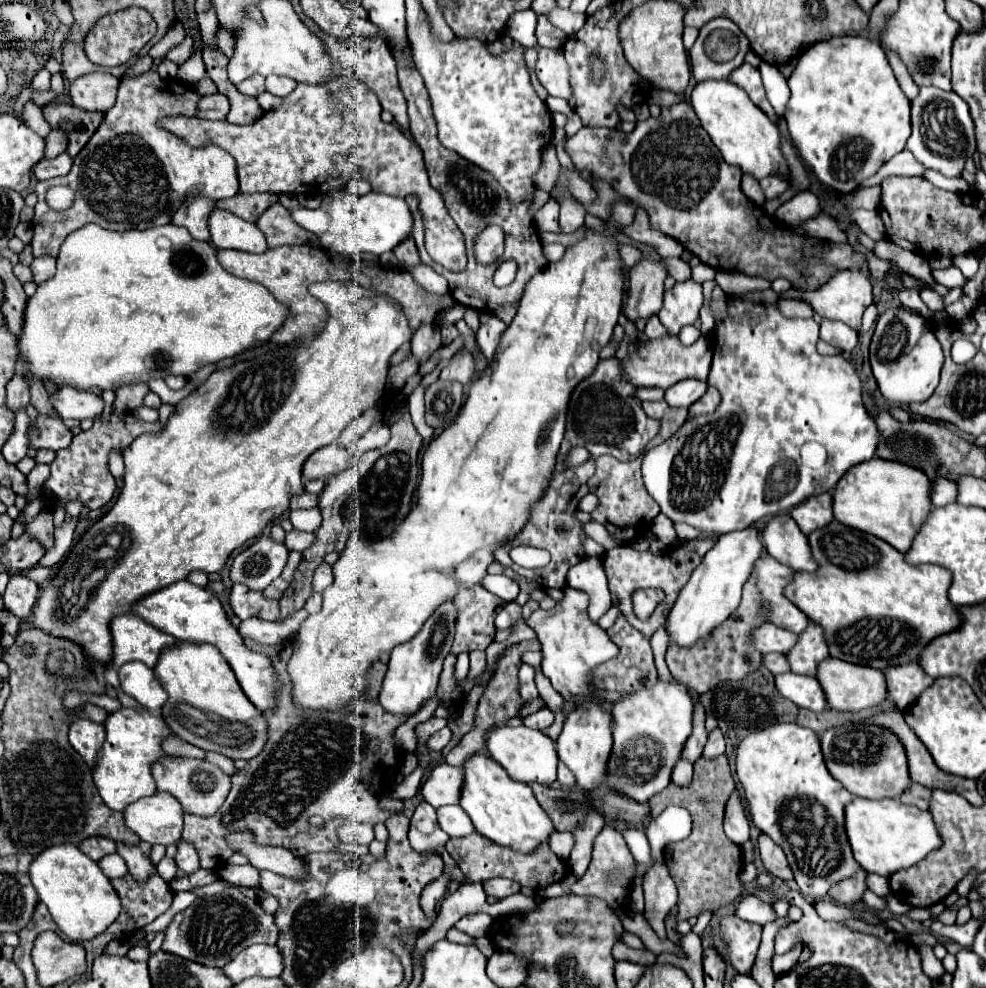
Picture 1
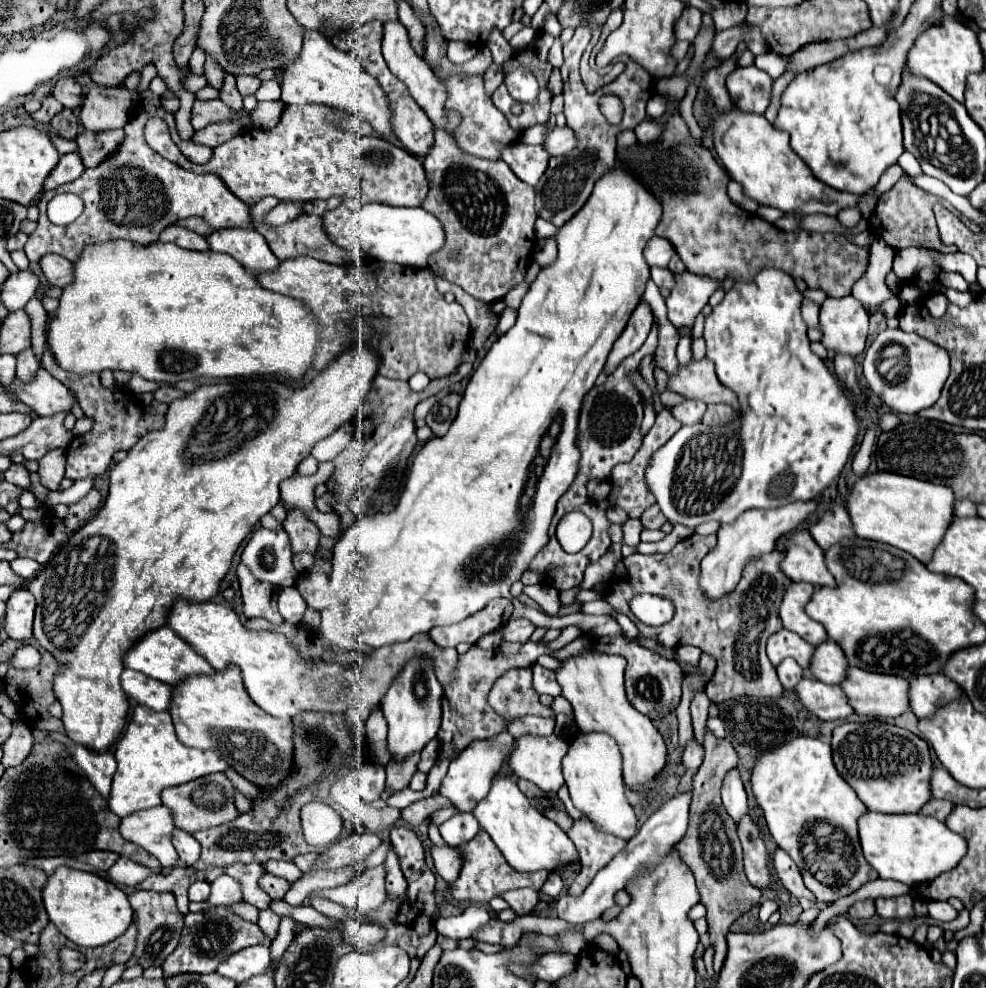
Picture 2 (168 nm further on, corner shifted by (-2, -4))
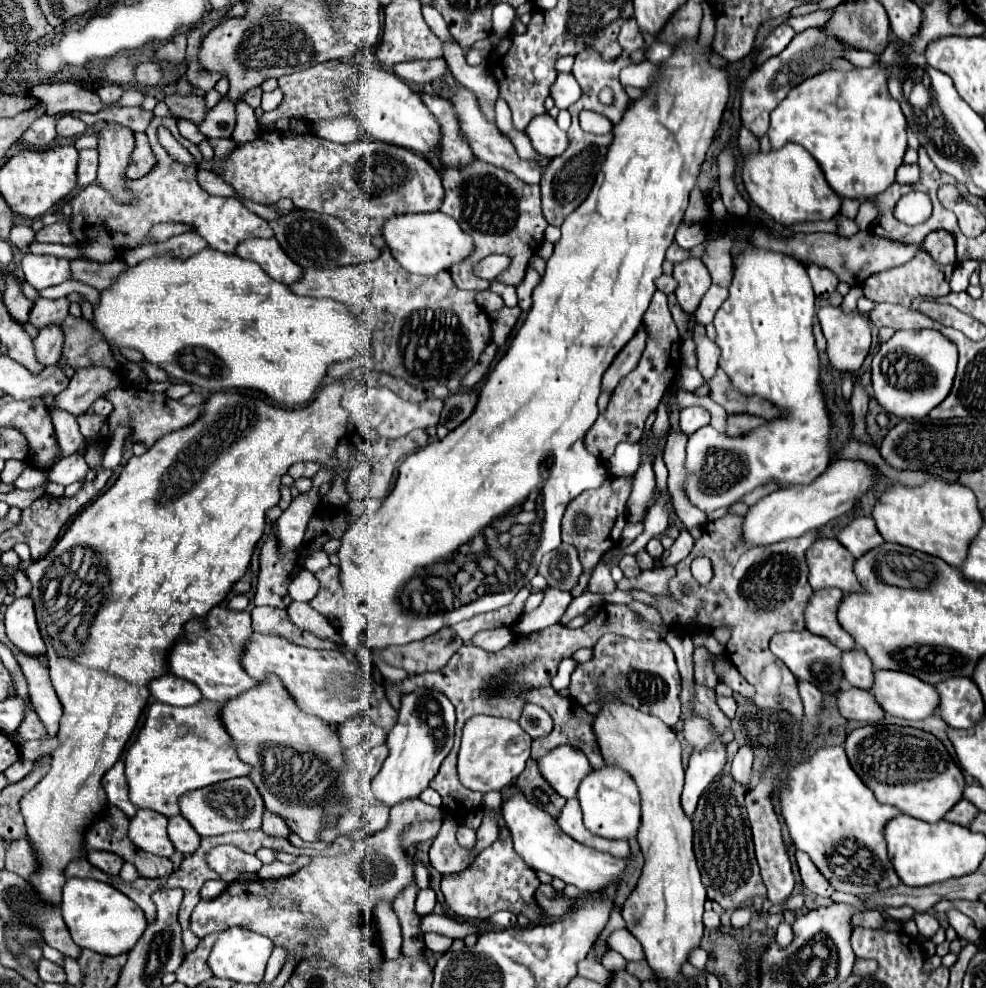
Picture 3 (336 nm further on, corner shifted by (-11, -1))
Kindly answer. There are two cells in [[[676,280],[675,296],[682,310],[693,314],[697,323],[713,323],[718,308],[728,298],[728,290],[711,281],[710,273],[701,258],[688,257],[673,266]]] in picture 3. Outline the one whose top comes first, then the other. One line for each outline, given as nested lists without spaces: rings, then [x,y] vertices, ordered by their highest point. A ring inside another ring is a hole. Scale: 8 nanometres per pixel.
[[[688,257],[673,266],[673,277],[677,282],[677,302],[685,313],[692,315],[712,285],[710,273],[701,258]]]
[[[714,283],[710,285],[706,294],[704,294],[698,309],[693,313],[697,323],[703,324],[703,326],[711,324],[711,322],[713,323],[718,308],[720,308],[722,303],[728,298],[727,292],[728,290],[724,287]]]

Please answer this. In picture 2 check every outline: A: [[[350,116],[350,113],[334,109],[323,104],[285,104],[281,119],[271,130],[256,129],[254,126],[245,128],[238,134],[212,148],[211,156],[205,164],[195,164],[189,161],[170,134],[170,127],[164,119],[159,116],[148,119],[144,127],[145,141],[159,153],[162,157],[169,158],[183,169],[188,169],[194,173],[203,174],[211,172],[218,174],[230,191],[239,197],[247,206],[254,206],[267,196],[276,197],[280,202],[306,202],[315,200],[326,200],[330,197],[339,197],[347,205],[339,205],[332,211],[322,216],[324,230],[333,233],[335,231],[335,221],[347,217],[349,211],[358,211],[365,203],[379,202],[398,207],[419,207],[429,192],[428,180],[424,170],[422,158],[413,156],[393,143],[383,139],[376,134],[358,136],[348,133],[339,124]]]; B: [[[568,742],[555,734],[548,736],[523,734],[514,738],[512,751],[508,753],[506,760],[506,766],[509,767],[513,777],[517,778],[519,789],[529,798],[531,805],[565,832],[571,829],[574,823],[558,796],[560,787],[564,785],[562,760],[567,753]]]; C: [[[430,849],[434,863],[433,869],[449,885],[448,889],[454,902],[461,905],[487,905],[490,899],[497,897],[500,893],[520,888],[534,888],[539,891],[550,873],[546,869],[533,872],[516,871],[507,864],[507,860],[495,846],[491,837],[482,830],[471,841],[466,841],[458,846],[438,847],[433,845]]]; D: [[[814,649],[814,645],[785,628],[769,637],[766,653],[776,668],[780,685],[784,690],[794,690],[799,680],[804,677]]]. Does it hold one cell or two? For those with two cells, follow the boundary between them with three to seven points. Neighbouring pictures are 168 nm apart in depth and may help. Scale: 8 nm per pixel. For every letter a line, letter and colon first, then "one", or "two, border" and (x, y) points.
A: one
B: two, border (517, 779), (525, 778), (543, 790), (557, 792)
C: two, border (456, 846), (461, 862), (460, 870), (449, 885)
D: two, border (776, 667), (785, 657), (791, 657), (805, 672)

